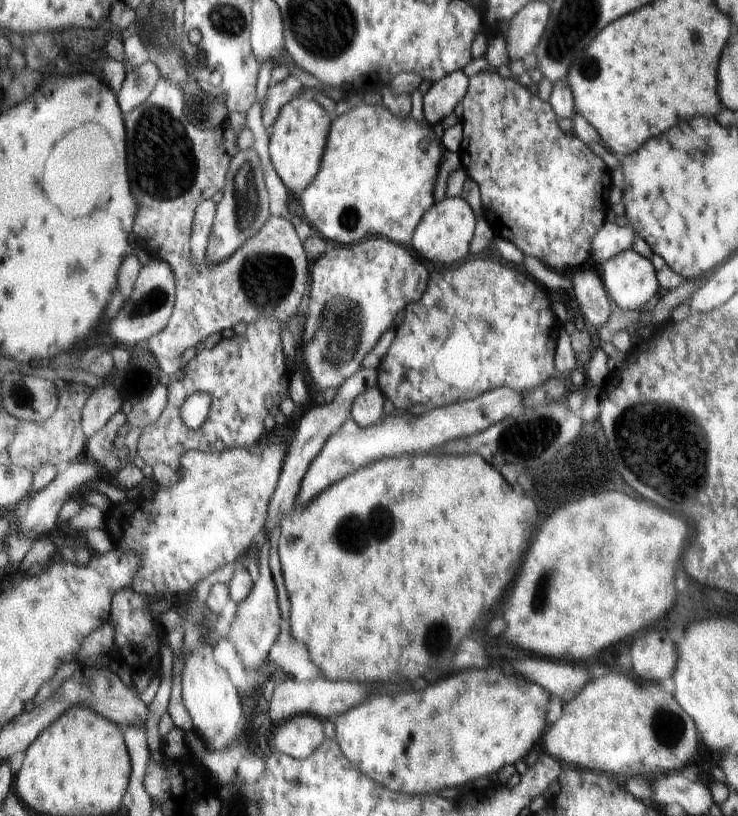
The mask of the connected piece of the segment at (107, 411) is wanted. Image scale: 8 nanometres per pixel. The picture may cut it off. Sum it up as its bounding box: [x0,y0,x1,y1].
[84,384,122,437]

